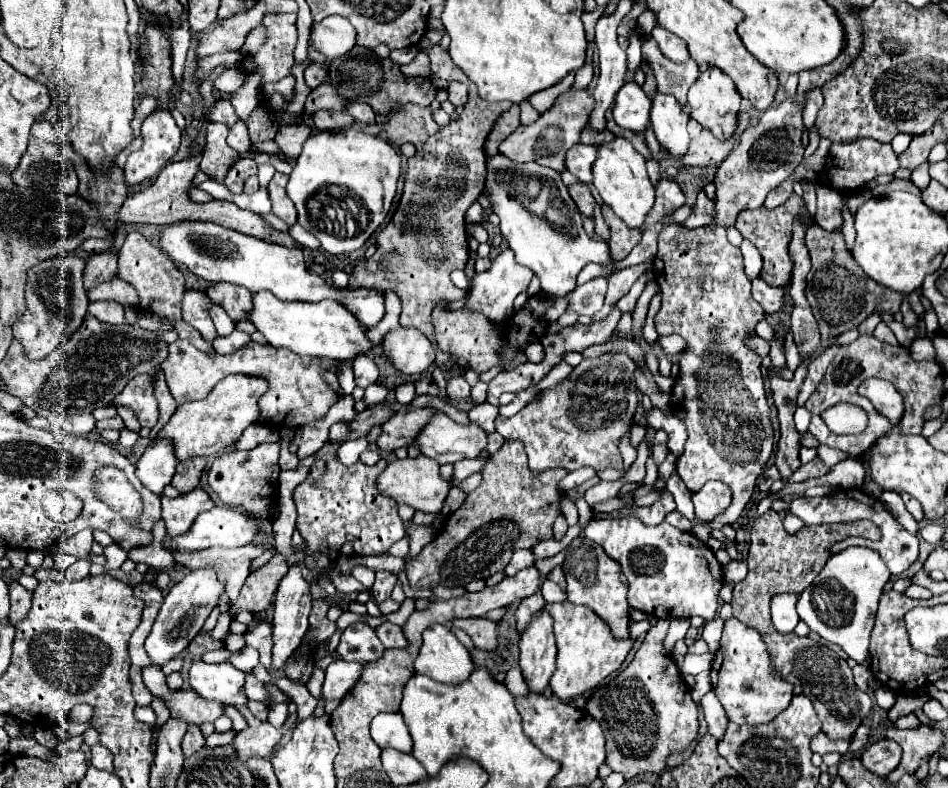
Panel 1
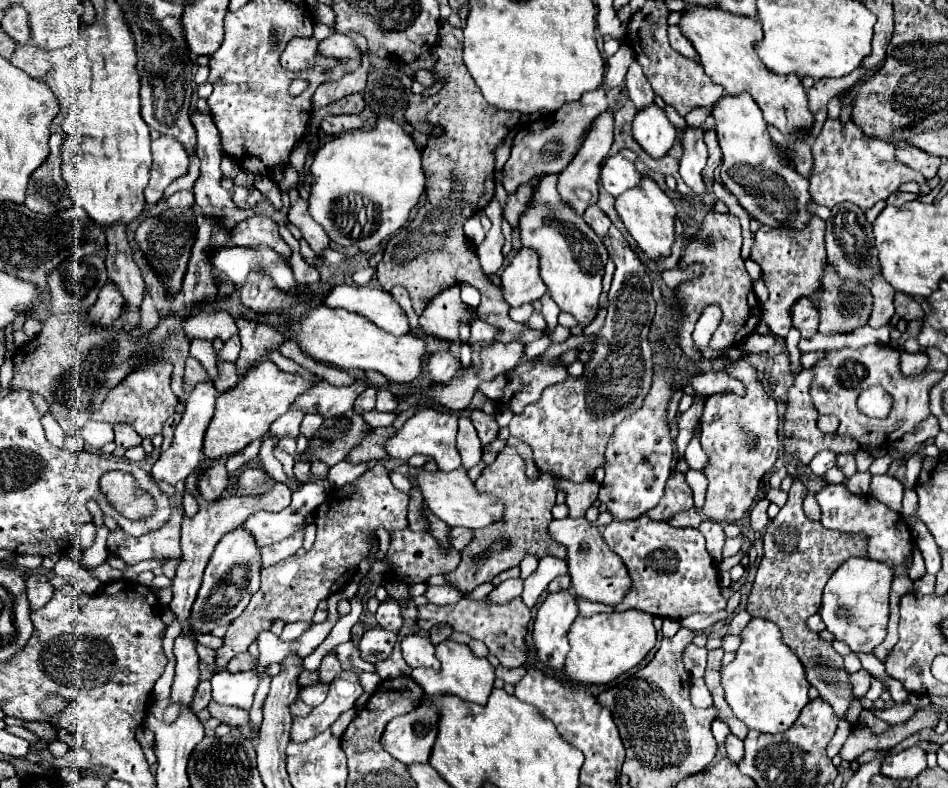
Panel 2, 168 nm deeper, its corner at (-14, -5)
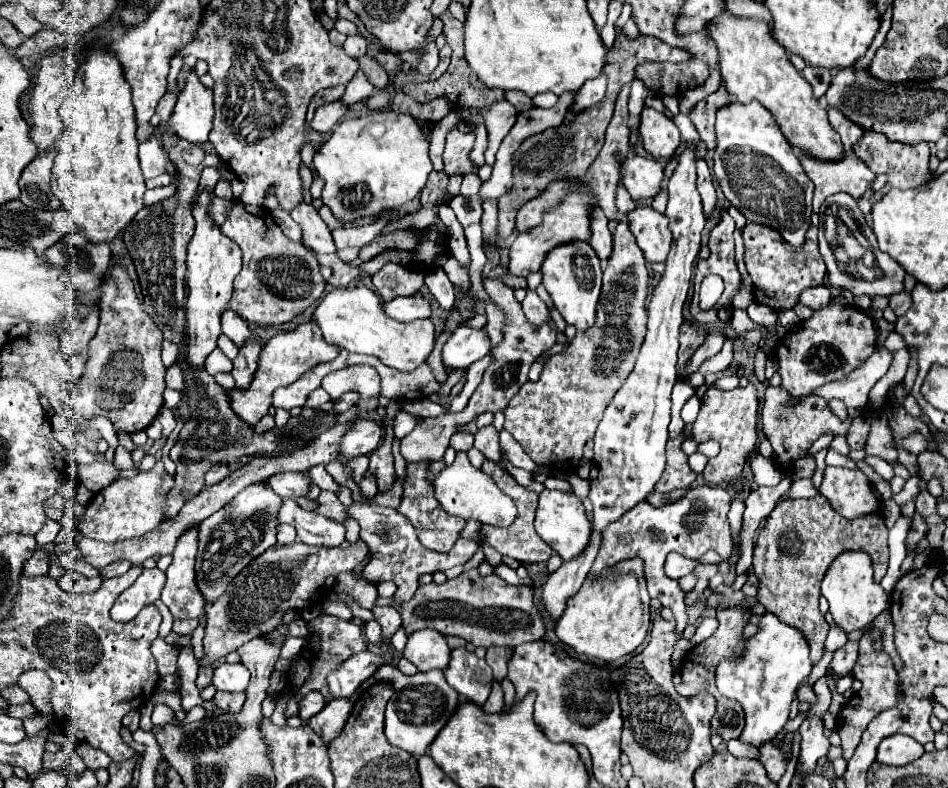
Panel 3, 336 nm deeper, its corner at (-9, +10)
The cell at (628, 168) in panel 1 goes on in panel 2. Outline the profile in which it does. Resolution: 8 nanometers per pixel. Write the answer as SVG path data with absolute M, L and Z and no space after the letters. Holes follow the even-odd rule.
M644 176L640 186L618 196L616 212L648 260L656 262L656 260L668 258L672 254L672 244L676 240L676 236L674 236L676 208L674 208L674 202L660 190L660 186L652 178Z

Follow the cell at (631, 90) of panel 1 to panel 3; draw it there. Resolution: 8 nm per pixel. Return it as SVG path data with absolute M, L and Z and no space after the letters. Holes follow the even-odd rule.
M645 107L641 111L641 123L639 123L639 135L643 141L643 147L655 157L671 159L677 145L681 143L679 129L673 123L673 119L667 113L659 113L651 107Z

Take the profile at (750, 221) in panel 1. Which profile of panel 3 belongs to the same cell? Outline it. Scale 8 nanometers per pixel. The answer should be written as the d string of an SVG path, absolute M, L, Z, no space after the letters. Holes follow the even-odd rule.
M747 223L743 227L743 241L745 241L745 265L755 285L757 303L767 305L775 311L793 309L799 303L799 293L803 289L823 285L827 267L817 247L817 227L809 227L805 243L793 247L775 229L759 223Z

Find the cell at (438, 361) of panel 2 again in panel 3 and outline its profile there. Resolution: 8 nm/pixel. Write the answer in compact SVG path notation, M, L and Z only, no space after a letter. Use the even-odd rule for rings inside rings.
M459 327L443 345L441 357L445 367L469 367L479 357L487 355L487 335L481 329Z

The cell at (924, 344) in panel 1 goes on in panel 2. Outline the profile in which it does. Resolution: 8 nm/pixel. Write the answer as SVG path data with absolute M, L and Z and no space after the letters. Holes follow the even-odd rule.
M902 352L900 354L900 370L906 374L906 376L916 376L916 374L922 374L924 368L928 364L928 356L926 354L908 354L908 352Z

